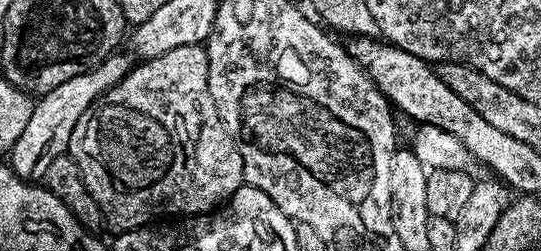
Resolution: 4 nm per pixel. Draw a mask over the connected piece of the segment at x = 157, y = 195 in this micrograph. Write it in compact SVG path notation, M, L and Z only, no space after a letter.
M203 45L183 46L162 52L157 58L143 59L133 65L114 88L110 88L78 120L70 136L68 153L78 164L90 196L98 200L105 223L117 231L147 226L159 214L199 216L209 213L245 185L242 156L232 133L222 124L214 96L210 96L208 52Z

